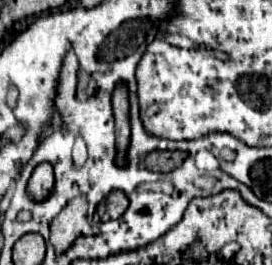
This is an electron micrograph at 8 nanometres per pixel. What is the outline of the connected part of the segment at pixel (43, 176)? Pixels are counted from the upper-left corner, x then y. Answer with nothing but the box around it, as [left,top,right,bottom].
[27,163,54,203]

